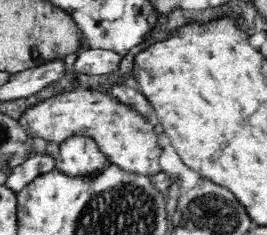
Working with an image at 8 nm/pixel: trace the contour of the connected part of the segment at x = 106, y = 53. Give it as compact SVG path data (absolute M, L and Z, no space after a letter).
M87 49L77 55L74 70L80 74L109 74L120 69L123 57L110 50Z

